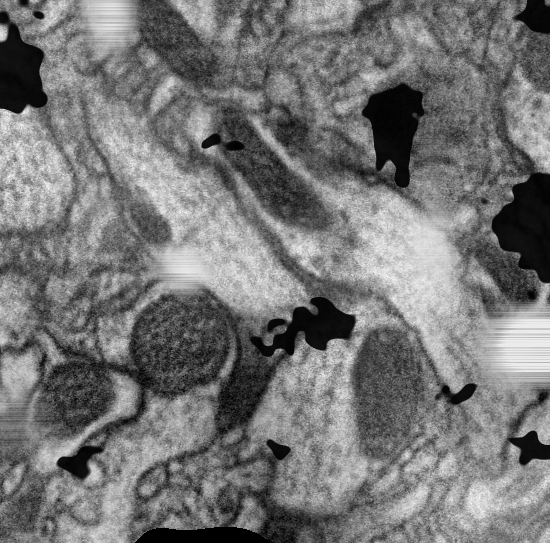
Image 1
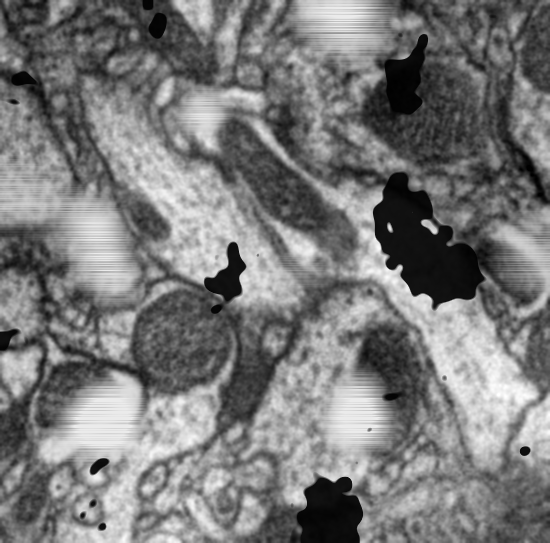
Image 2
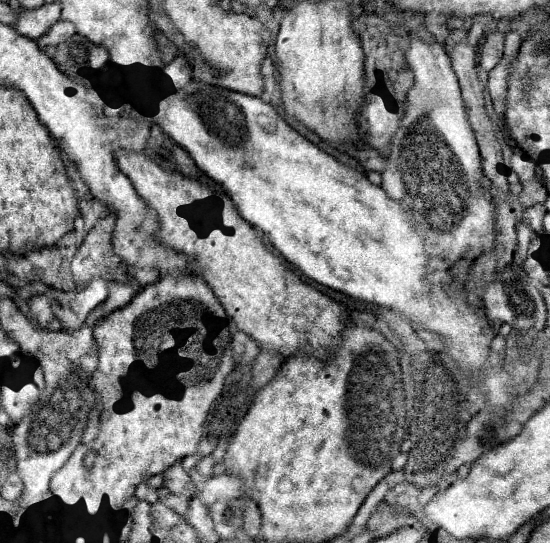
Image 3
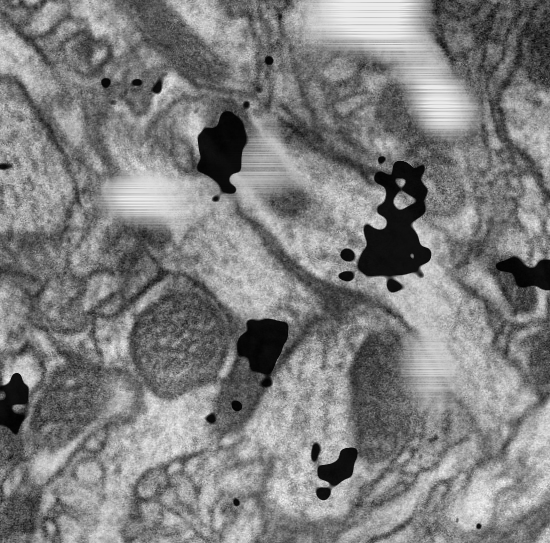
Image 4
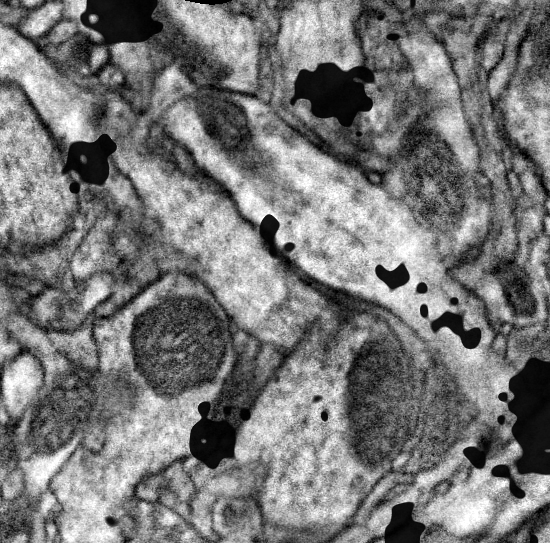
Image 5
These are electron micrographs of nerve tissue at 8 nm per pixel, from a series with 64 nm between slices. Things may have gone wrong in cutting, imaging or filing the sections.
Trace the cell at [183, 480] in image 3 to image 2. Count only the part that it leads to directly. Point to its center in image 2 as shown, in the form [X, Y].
[197, 506]

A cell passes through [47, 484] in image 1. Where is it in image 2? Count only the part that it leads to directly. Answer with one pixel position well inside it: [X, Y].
[60, 484]

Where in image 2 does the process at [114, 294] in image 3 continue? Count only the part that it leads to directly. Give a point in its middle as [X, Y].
[155, 271]

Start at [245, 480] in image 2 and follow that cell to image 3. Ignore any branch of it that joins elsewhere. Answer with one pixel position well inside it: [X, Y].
[214, 490]

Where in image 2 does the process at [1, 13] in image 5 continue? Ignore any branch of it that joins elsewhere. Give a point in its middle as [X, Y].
[32, 12]

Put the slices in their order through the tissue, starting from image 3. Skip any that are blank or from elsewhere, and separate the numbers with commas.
3, 5, 4, 1, 2

